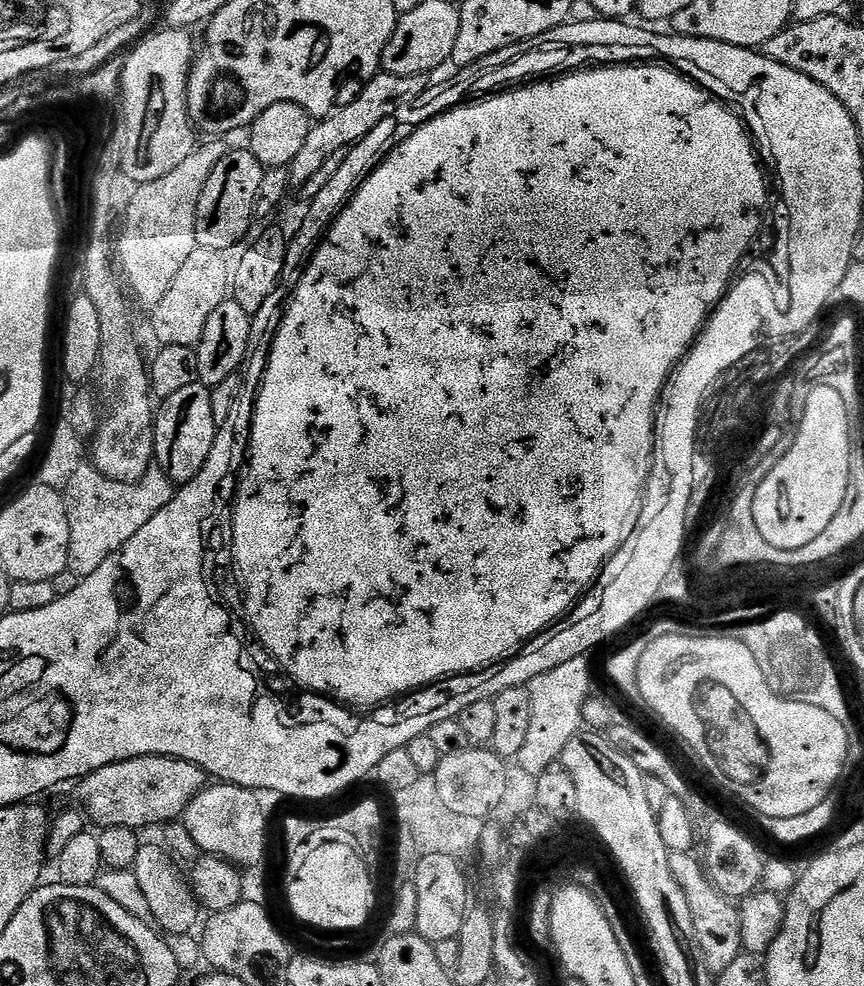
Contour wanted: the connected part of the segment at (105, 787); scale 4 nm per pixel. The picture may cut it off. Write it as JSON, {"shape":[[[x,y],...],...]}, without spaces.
{"shape":[[[143,756],[102,766],[79,781],[80,800],[87,819],[106,828],[143,830],[151,824],[168,824],[183,817],[188,803],[206,787],[204,771],[169,756]]]}

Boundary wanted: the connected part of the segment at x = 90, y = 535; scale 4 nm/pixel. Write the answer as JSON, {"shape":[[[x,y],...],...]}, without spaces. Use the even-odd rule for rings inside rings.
{"shape":[[[84,462],[76,469],[69,484],[62,491],[66,514],[70,518],[70,554],[68,571],[82,578],[91,578],[100,571],[102,562],[118,550],[172,500],[174,485],[172,479],[158,466],[146,470],[138,482],[114,482],[106,478],[91,463]]]}

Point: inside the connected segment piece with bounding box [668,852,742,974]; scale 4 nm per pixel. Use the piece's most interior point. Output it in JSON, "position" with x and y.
{"position":[716,919]}

